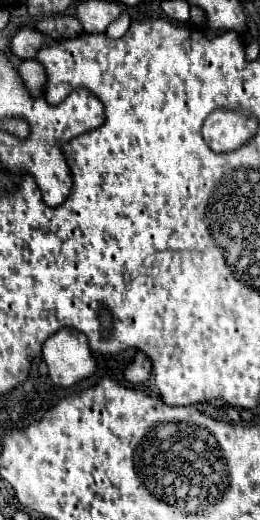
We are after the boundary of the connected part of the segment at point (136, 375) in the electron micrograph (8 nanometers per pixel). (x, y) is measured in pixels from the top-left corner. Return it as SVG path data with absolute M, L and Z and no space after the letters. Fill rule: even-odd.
M138 352L134 362L126 368L124 372L126 380L132 382L132 384L138 384L138 382L146 382L150 376L152 376L152 362L150 358L144 354L144 352Z

